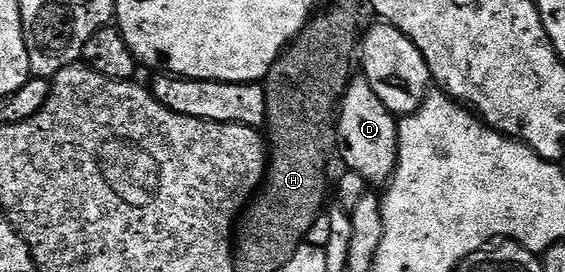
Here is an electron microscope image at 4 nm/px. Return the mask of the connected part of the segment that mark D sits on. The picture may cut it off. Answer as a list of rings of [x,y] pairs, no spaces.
[[[362,79],[352,80],[339,102],[335,123],[335,149],[337,157],[347,164],[350,172],[361,175],[368,186],[386,186],[395,173],[399,161],[399,127],[396,114],[390,113],[373,95]]]

